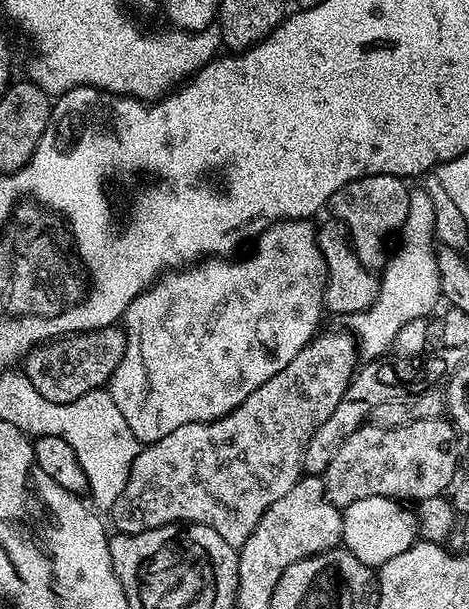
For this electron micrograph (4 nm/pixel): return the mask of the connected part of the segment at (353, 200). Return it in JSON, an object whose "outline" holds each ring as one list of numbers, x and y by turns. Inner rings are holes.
{"outline":[[371,175,348,181,335,195,330,197,328,212,336,220,343,222,345,230,349,232,349,240,353,243,353,250,363,263,363,267,370,271,377,271,387,260,385,248,390,248,391,238,400,230,403,219,407,217,407,203,409,202,410,186,402,178,391,175]]}

